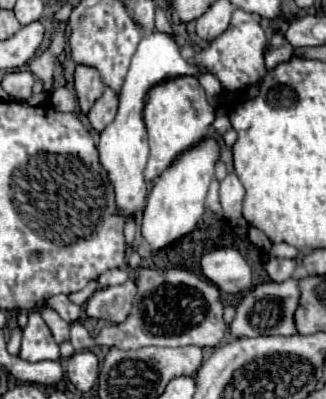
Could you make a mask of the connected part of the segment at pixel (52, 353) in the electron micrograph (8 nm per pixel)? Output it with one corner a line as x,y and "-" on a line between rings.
30,312
28,326
24,328
22,336
22,348
20,358
28,362
40,362
40,360
60,360
60,348
56,340
52,338
50,328
42,320
40,312

